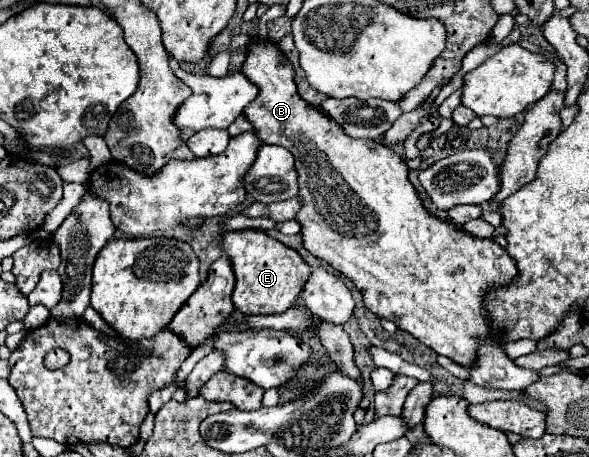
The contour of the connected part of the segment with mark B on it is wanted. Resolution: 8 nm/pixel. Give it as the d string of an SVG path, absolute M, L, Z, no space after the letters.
M253 36L247 48L247 58L239 72L259 88L259 94L243 110L243 116L253 124L263 144L283 146L295 156L295 170L299 172L297 196L301 198L301 210L295 220L301 226L303 246L347 276L361 290L363 302L373 314L395 322L397 328L411 332L419 342L451 358L455 364L473 370L483 340L505 348L507 340L485 318L485 304L489 288L509 286L519 276L519 268L507 250L493 240L473 238L427 214L415 188L407 180L409 168L403 158L375 140L347 136L333 118L327 118L319 108L301 100L293 82L293 66L277 42Z

